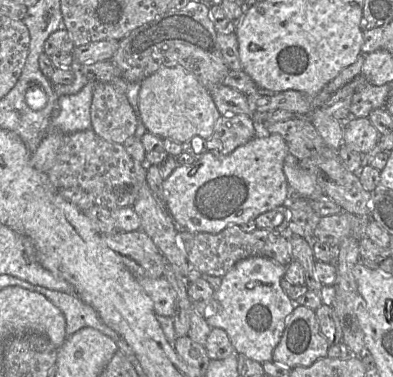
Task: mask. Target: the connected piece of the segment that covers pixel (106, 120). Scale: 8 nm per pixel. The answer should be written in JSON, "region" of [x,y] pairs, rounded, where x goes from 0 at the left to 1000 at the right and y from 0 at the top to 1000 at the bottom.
{"region":[[[244,218],[229,286],[234,345],[275,377],[310,382],[344,358],[349,313],[321,249],[285,220]]]}

